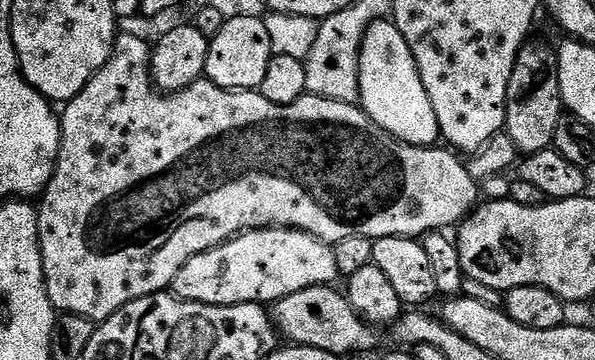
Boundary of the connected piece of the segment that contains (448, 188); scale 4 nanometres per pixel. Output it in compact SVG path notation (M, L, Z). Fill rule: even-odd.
M123 33L116 34L115 48L107 64L91 78L85 89L81 89L81 93L77 93L77 97L73 97L62 108L59 132L61 141L55 172L42 193L43 204L40 202L37 207L45 289L56 312L92 319L96 325L113 317L113 313L129 305L129 301L167 291L177 273L181 273L181 269L185 269L185 264L193 261L197 253L220 247L227 240L234 239L245 231L260 231L266 227L291 227L332 245L345 241L345 237L369 237L376 240L400 235L413 239L433 231L446 232L454 228L476 210L481 199L480 184L470 175L466 162L454 150L444 149L439 145L414 147L412 143L402 143L385 129L379 128L363 108L354 103L342 103L306 94L293 101L293 105L273 105L273 101L265 101L265 97L259 94L258 90L227 91L210 81L200 81L180 91L164 93L151 82L149 43L135 35Z

